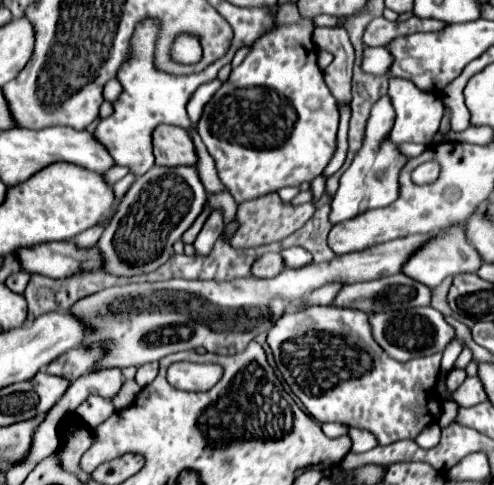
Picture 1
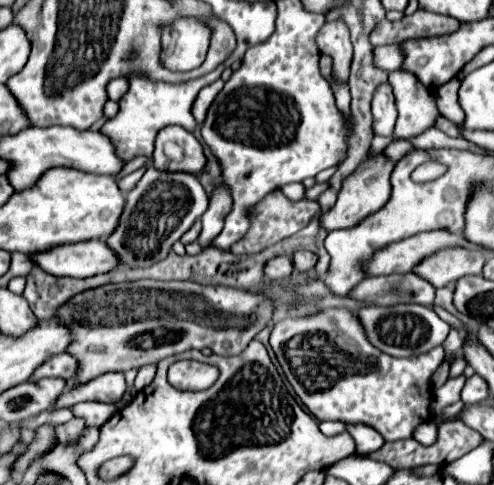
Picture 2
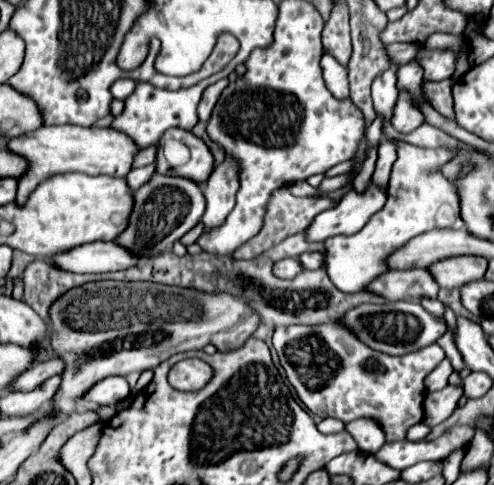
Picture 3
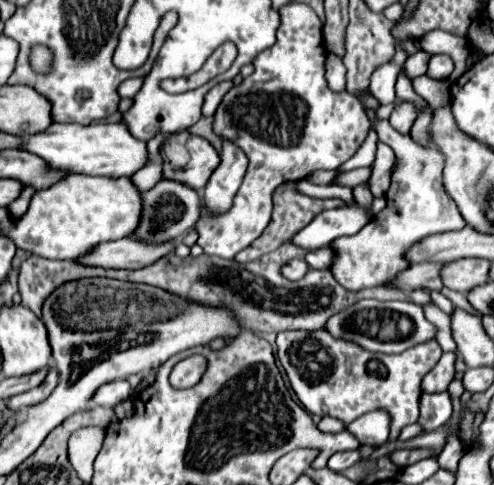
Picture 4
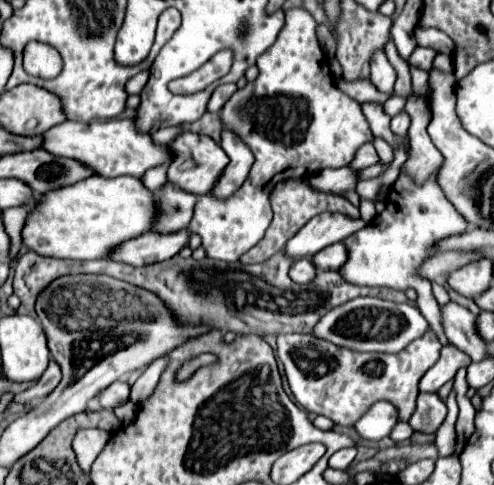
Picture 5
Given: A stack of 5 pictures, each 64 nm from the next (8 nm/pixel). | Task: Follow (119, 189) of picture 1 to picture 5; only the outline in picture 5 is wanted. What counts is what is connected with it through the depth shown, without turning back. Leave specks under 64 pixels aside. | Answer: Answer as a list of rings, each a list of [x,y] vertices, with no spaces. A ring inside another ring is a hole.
[[[160,164],[160,166],[154,166],[154,168],[146,170],[146,172],[140,176],[140,180],[142,180],[144,184],[148,184],[148,190],[150,190],[150,192],[160,190],[160,188],[166,184],[166,164]]]

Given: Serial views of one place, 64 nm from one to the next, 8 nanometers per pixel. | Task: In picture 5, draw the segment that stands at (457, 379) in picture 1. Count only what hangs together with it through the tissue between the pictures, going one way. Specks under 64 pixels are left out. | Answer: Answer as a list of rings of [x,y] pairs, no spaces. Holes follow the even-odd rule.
[[[422,392],[418,396],[416,412],[410,418],[410,426],[416,432],[434,434],[438,430],[438,426],[444,422],[446,412],[448,412],[446,402],[438,394],[426,394],[426,392]]]

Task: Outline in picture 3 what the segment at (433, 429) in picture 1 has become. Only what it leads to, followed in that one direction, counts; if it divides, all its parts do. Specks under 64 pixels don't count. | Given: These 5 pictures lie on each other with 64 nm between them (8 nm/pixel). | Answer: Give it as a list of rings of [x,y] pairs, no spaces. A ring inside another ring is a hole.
[[[418,422],[416,426],[412,426],[410,430],[408,430],[408,440],[424,440],[428,434],[430,434],[430,426],[428,424],[424,424],[424,422]]]

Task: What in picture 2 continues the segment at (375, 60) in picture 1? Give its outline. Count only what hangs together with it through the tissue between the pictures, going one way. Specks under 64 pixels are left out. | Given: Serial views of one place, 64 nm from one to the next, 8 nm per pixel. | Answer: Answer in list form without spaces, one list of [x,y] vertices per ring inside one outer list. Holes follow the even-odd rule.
[[[398,44],[374,48],[374,66],[376,68],[380,68],[384,72],[392,72],[392,70],[398,70],[400,64],[402,64],[402,60],[400,60]]]

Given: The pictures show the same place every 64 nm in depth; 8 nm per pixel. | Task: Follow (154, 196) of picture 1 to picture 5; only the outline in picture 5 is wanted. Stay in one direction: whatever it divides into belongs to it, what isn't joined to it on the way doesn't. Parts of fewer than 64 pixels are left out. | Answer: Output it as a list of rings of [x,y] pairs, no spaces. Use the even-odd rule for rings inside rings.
[[[168,182],[154,196],[156,196],[156,224],[152,224],[154,232],[180,232],[180,228],[188,228],[188,220],[192,220],[192,208],[198,200],[196,196]]]

